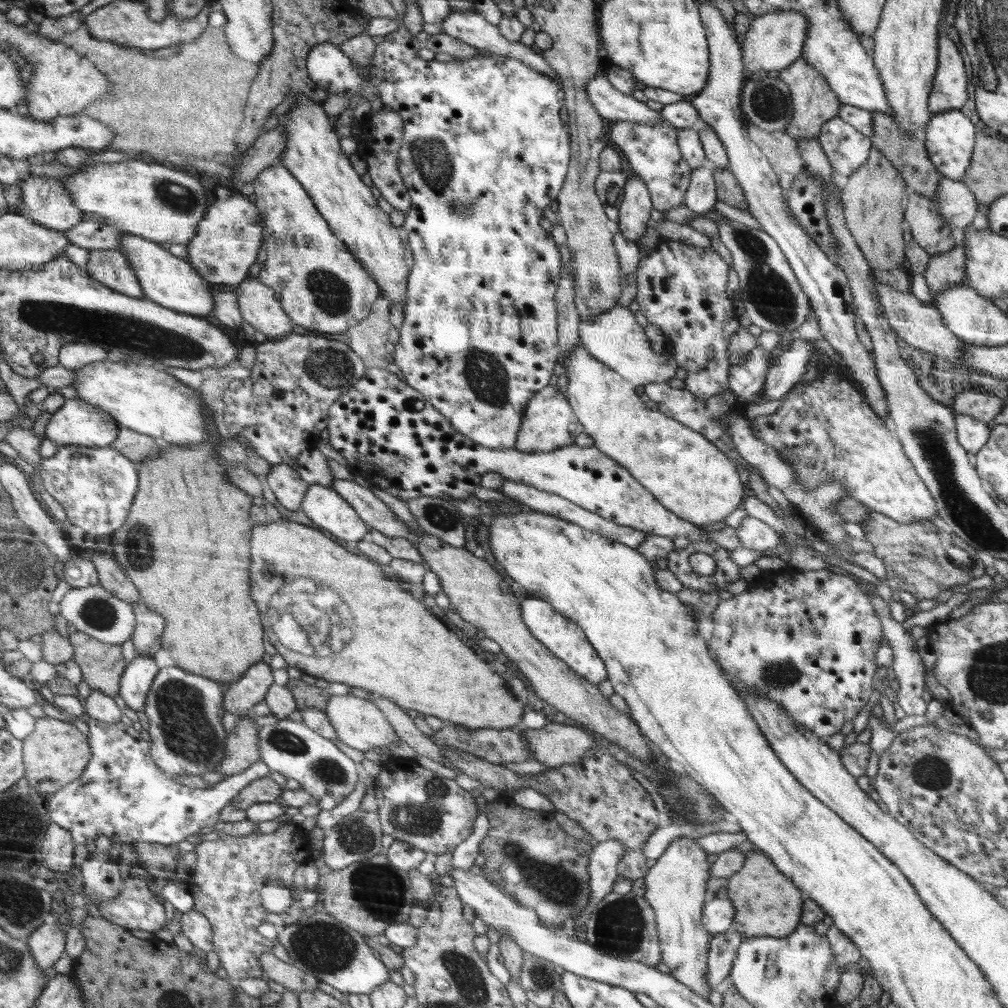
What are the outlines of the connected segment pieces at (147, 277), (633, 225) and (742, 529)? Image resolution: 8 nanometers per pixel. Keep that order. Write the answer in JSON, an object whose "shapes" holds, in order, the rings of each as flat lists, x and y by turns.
{"shapes":[[[126,233,123,236,120,250,130,259,148,299,154,300,162,306,170,306,172,310,215,319,214,288,216,288,216,284,208,282,200,275,190,260,186,261,174,256,172,252,162,248,159,242,134,233]],[[635,174,628,176,618,212,618,223,614,228,635,243,644,234,646,222,651,220,650,195,645,182,642,182]],[[740,515,736,523,738,538,744,548,765,551,780,546,779,532,757,518]]]}

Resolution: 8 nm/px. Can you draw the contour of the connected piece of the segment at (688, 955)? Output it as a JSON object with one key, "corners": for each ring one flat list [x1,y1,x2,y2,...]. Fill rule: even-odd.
{"corners":[[683,836,671,842,667,851,657,858,656,864,650,867,644,877,644,900,654,910,656,930,661,950,661,962,670,968,670,974,685,983,696,994,708,999,710,994,707,981,706,954,710,936,701,918,706,898,706,882,708,882,708,862,706,851,698,845,696,838]]}

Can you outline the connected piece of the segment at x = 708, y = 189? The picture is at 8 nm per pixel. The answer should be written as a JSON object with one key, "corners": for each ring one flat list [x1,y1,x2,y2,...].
{"corners":[[708,163,693,170,685,200,686,208,697,214,710,212,714,209,718,199,713,168]]}

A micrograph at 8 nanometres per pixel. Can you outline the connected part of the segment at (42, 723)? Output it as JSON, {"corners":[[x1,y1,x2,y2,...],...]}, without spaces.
{"corners":[[38,718,36,730,24,742,26,777,41,793,56,794,65,786,82,778,93,761,93,746,89,735,81,732,74,724,58,718]]}

